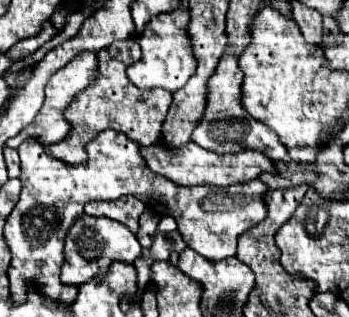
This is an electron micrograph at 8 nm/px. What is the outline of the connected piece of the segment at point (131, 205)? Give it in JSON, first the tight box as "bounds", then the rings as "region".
{"bounds":[102,196,146,234],"region":[[[124,196],[116,202],[102,202],[102,214],[126,224],[126,228],[130,228],[130,232],[134,234],[138,232],[138,218],[144,210],[146,206],[132,196]]]}

